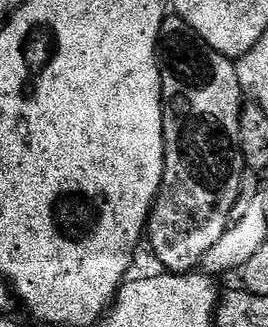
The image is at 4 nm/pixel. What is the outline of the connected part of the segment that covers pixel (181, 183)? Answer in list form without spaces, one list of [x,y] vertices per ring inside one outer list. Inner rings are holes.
[[[181,16],[164,17],[158,56],[162,61],[160,85],[164,91],[164,180],[148,216],[146,240],[152,243],[152,252],[165,273],[187,274],[200,268],[210,246],[228,232],[234,220],[234,202],[238,202],[246,171],[238,142],[242,93],[235,63],[218,54]]]

